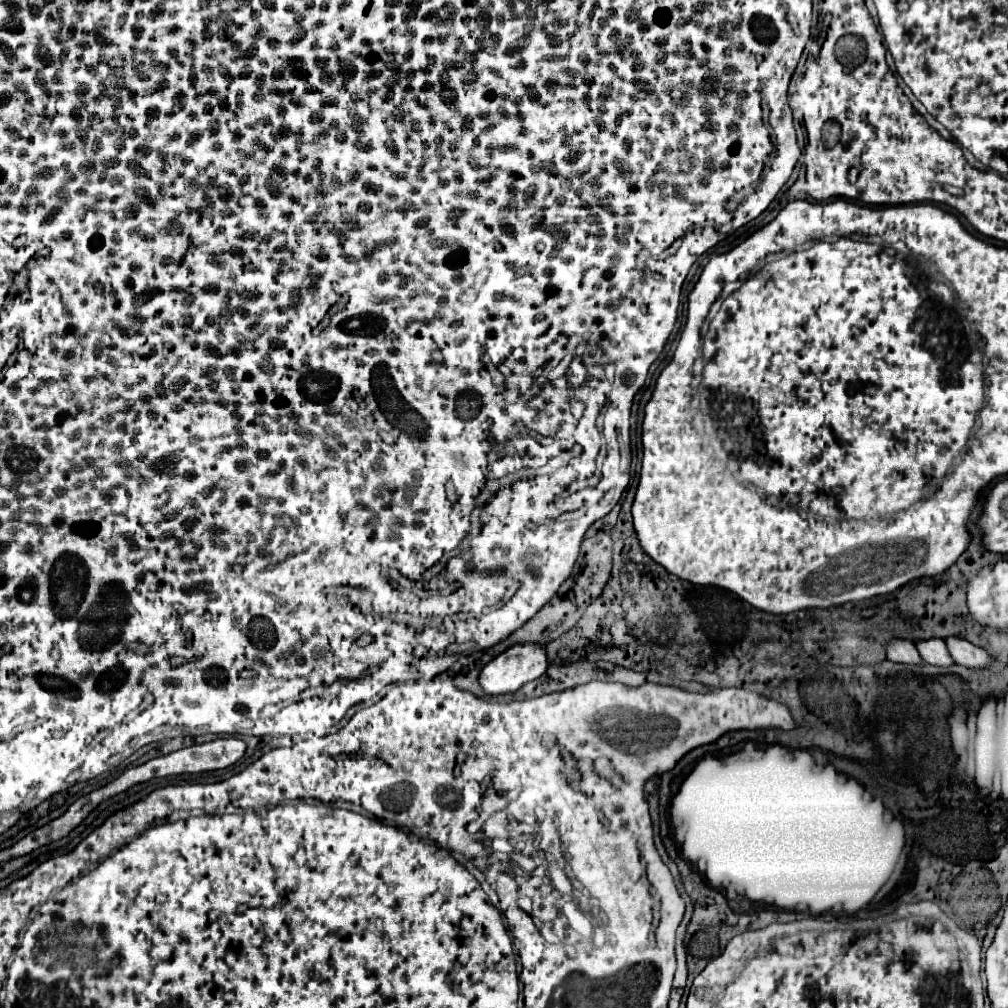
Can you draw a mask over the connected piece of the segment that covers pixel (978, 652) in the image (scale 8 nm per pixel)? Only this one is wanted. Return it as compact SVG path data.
M947 636L943 640L947 644L947 650L949 650L953 662L963 664L967 668L983 668L989 664L989 654L983 648L977 648L971 642L967 642L965 638Z

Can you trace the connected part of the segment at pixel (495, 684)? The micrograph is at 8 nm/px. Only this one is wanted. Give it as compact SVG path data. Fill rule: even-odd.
M511 646L485 664L479 682L487 694L509 694L545 674L547 666L543 646Z

